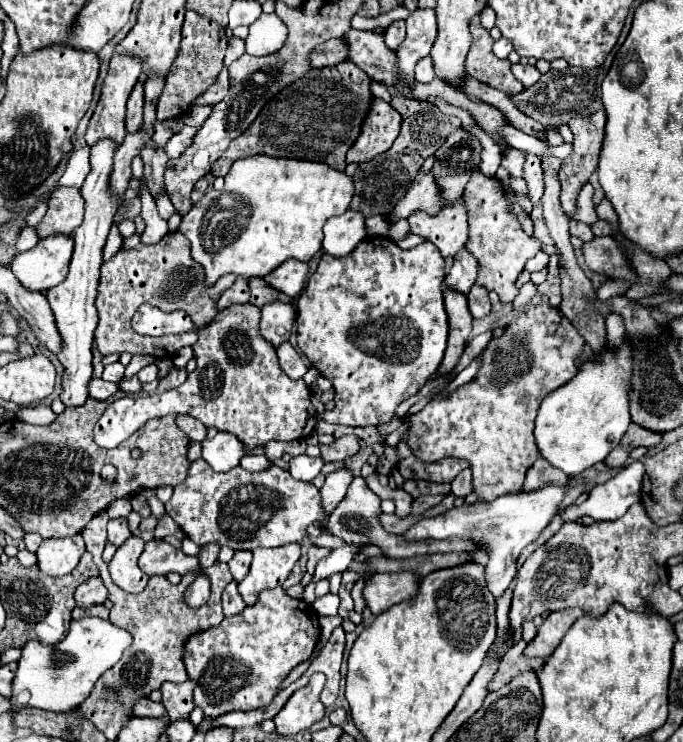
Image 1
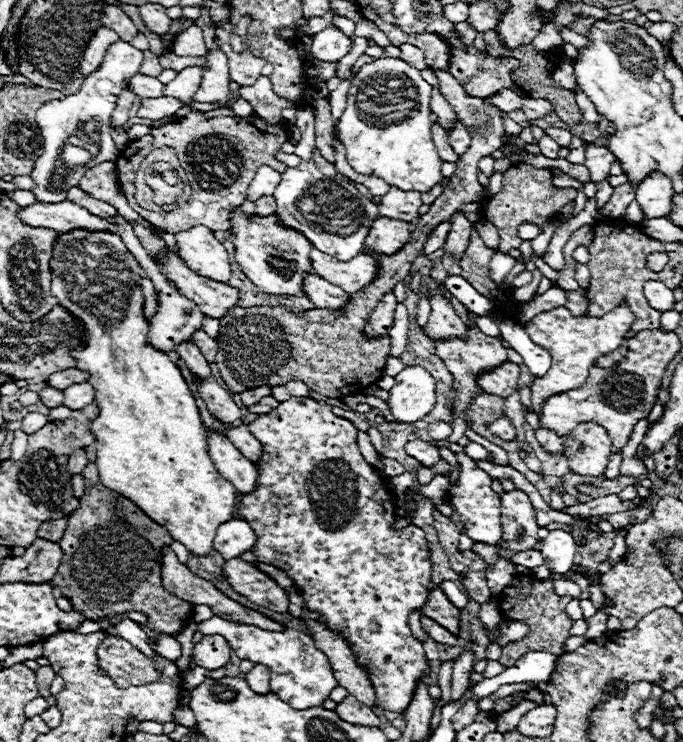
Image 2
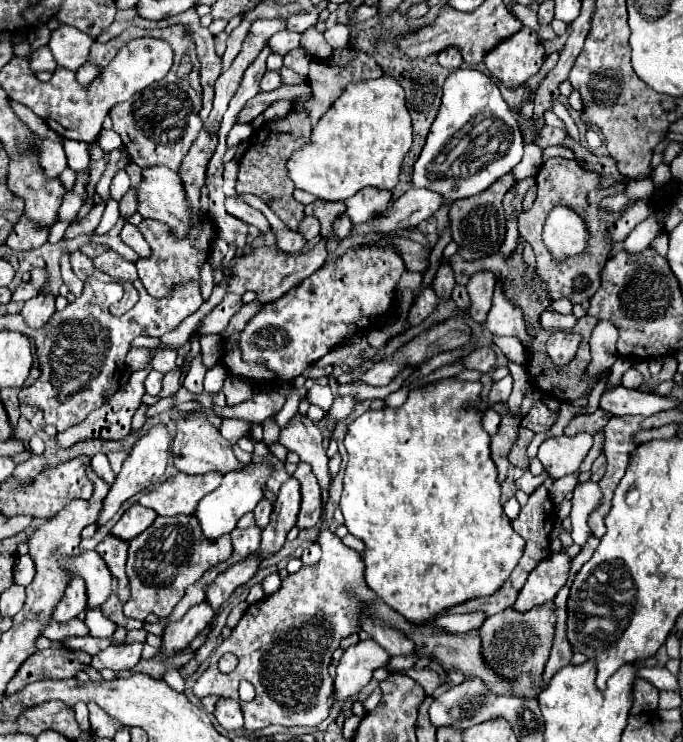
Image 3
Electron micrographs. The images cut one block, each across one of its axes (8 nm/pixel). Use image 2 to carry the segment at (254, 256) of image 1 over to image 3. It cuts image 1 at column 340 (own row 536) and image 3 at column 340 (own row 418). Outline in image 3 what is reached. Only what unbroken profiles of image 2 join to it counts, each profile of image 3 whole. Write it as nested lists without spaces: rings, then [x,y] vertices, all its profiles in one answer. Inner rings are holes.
[[[390,76],[352,82],[312,128],[308,144],[286,160],[288,178],[296,188],[326,202],[344,202],[366,186],[392,190],[410,146],[412,124],[402,86]]]

